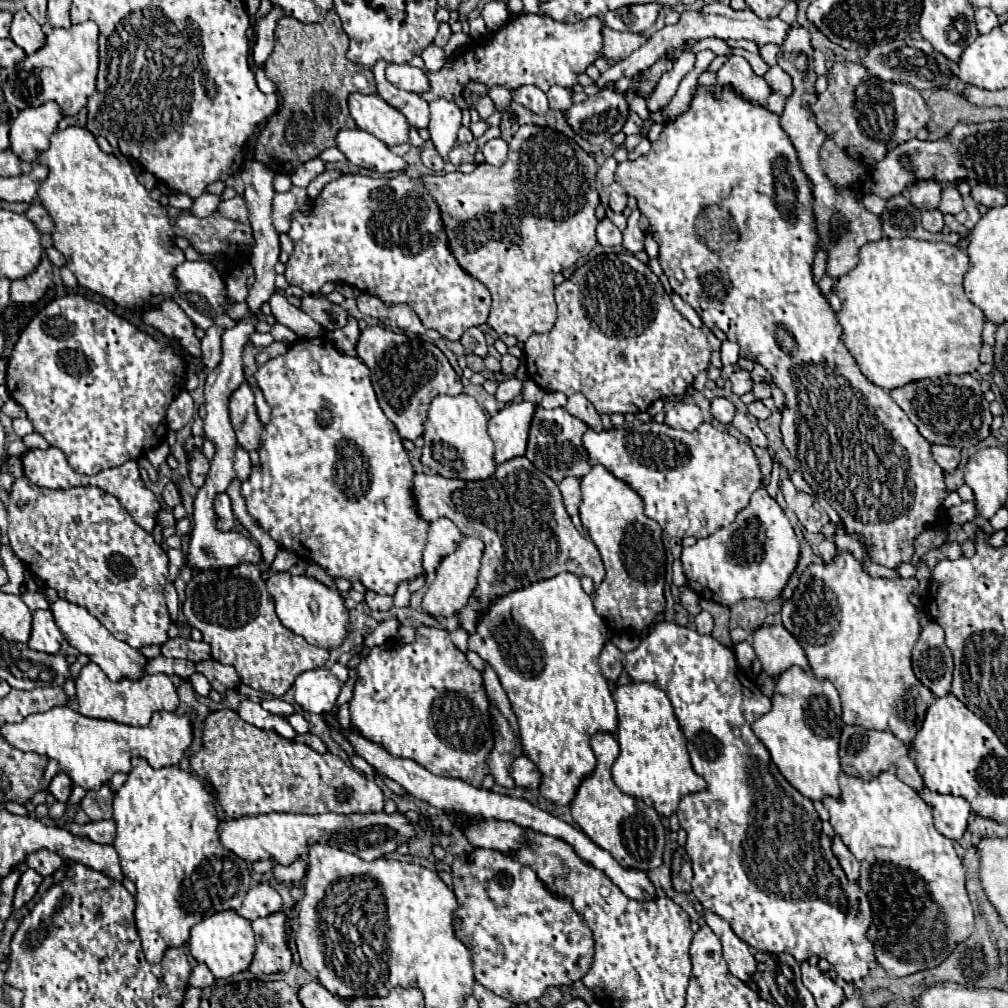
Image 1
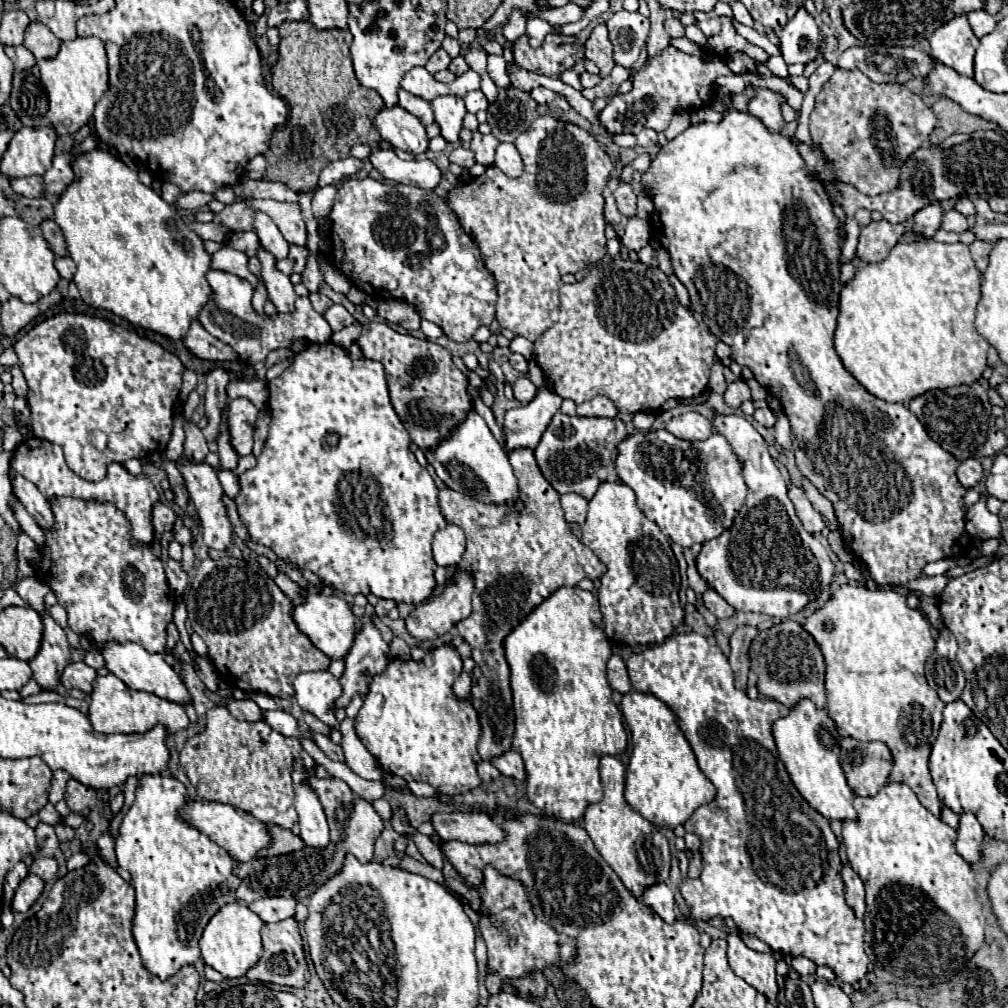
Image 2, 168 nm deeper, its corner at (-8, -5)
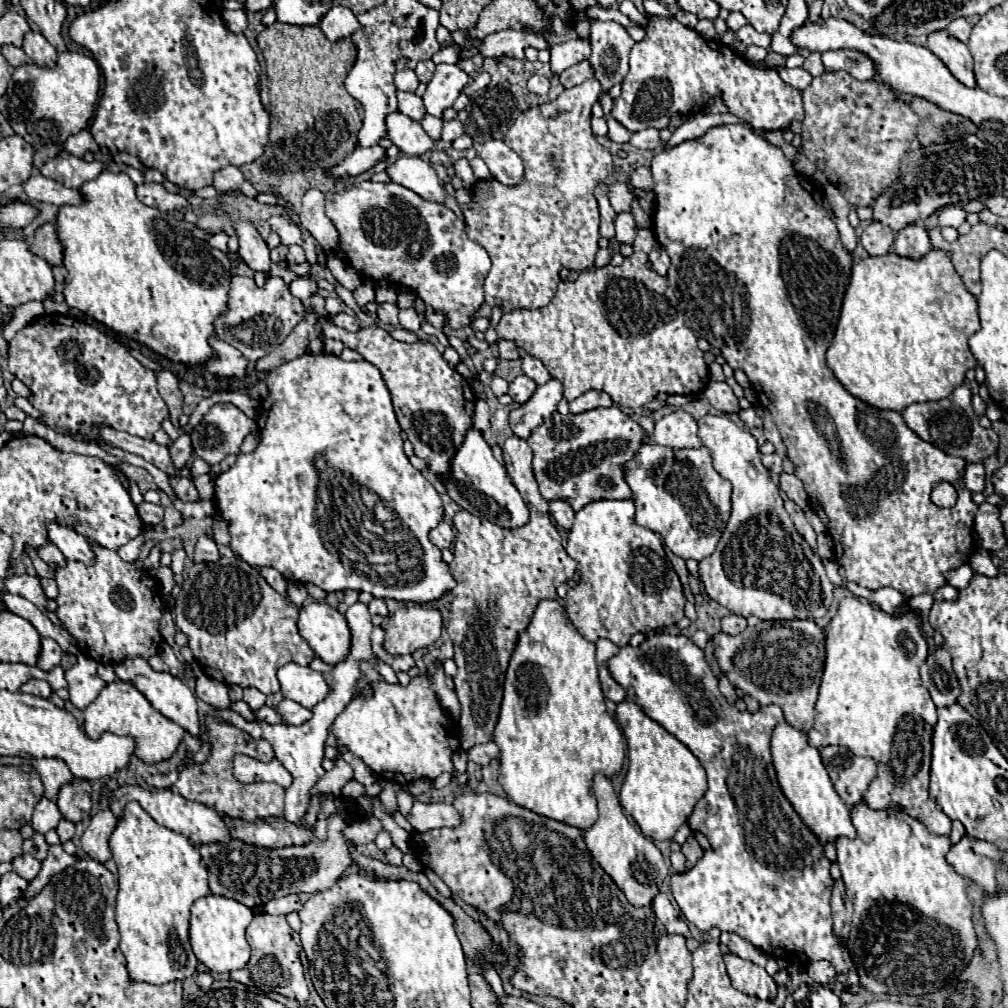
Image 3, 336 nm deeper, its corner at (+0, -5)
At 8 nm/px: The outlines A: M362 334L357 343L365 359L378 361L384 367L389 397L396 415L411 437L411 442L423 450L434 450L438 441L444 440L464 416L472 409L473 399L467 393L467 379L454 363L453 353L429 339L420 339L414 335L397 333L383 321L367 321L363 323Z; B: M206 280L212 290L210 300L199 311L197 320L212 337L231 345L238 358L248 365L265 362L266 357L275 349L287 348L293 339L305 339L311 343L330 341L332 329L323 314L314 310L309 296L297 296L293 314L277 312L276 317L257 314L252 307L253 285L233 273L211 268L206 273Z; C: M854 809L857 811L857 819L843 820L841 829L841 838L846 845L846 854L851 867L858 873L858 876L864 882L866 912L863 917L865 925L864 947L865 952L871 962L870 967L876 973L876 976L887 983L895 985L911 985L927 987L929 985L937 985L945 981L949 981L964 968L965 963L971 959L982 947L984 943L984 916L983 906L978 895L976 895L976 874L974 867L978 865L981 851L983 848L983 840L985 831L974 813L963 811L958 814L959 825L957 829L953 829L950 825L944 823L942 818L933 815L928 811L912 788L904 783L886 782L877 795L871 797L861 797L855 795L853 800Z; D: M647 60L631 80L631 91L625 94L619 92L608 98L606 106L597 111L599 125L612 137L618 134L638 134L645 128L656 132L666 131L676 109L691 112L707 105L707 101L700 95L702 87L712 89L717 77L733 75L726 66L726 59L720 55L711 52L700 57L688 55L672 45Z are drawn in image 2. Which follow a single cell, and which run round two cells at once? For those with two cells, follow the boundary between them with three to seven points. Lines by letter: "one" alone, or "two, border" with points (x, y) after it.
A: one
B: one
C: two, border (956, 829), (953, 842), (955, 850), (966, 861), (975, 865)
D: one

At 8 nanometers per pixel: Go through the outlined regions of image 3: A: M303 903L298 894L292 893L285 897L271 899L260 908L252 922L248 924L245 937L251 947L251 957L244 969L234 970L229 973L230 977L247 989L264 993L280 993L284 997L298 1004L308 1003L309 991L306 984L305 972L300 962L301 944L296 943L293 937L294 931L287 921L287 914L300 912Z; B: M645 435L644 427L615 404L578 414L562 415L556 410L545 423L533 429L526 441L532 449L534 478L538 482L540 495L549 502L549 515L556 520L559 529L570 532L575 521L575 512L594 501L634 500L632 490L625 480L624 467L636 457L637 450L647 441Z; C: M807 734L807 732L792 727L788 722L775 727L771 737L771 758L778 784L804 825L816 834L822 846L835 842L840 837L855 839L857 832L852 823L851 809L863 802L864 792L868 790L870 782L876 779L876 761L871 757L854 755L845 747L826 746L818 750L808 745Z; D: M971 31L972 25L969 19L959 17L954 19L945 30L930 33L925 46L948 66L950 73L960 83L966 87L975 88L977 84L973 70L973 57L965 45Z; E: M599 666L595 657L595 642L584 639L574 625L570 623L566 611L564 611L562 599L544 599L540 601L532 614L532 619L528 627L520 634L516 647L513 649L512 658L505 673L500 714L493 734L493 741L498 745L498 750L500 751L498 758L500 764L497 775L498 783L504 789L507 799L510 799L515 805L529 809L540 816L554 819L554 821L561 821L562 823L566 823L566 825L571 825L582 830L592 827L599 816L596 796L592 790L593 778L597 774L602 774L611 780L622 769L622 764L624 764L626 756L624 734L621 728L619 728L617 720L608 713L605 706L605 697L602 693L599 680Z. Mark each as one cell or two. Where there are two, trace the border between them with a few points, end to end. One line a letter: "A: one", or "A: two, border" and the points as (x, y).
A: two, border (256, 913), (262, 911), (286, 915)
B: two, border (549, 502), (554, 499), (563, 500), (574, 512)
C: two, border (819, 750), (819, 757), (833, 789), (850, 810)
D: two, border (944, 30), (954, 37), (964, 44)
E: one

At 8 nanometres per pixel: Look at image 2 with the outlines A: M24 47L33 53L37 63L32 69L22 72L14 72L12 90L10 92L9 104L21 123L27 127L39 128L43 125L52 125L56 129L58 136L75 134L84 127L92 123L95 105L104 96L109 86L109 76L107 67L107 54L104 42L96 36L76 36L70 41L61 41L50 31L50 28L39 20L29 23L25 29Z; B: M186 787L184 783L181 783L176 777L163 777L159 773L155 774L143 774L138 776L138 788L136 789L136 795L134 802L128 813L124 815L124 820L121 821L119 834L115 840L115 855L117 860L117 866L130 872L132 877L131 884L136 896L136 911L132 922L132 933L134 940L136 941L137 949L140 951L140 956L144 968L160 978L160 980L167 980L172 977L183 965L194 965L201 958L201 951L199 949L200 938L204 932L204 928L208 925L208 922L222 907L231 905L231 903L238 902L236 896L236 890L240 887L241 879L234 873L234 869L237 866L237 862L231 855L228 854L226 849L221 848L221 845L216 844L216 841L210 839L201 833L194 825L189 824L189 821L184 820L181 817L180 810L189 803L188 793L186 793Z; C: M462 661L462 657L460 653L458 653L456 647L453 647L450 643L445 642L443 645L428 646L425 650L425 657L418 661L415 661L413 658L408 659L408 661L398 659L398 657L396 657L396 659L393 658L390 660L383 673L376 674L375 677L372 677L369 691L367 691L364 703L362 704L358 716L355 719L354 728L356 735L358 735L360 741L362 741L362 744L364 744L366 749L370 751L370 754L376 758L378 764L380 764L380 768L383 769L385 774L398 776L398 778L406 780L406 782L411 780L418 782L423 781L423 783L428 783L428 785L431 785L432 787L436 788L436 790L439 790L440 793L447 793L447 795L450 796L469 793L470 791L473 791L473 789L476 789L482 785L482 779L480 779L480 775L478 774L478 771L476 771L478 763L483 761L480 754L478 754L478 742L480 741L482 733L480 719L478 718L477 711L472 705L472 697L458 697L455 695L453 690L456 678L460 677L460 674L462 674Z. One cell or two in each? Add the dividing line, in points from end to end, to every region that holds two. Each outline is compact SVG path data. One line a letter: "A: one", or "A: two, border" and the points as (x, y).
A: two, border (61, 41), (54, 56), (37, 60)
B: one
C: one

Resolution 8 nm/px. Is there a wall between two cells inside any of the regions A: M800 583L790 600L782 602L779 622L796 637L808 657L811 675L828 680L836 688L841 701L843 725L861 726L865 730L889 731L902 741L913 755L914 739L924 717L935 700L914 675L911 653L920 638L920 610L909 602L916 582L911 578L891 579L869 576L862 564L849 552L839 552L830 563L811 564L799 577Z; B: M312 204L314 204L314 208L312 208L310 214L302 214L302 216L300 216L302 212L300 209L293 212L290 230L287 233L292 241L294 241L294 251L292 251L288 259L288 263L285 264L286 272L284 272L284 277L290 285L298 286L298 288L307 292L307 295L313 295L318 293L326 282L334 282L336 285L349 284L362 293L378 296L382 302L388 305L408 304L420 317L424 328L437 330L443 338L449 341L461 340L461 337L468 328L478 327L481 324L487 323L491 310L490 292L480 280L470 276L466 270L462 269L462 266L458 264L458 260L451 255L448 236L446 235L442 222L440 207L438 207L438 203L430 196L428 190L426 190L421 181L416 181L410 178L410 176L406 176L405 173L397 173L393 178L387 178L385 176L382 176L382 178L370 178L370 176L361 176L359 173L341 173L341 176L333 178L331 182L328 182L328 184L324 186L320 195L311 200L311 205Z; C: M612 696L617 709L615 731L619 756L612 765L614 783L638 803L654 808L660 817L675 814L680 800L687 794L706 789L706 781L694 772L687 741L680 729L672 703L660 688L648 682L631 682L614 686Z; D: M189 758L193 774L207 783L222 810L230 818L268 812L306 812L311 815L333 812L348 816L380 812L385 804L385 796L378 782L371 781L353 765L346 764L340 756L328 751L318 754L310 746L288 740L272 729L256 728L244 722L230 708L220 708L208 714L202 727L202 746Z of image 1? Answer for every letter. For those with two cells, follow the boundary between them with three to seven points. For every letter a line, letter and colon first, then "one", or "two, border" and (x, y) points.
A: one
B: one
C: one
D: one

